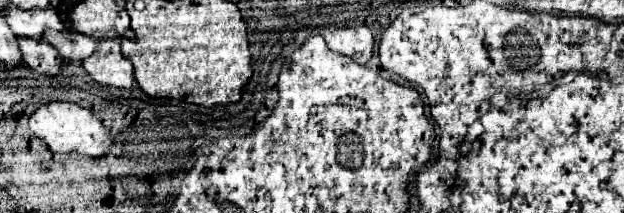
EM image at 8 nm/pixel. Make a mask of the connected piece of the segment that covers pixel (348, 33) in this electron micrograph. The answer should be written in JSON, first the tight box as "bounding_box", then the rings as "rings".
{"bounding_box":[324,26,374,64],"rings":[[[342,26],[326,30],[324,40],[330,50],[356,58],[358,64],[366,64],[372,56],[374,38],[366,26]]]}

